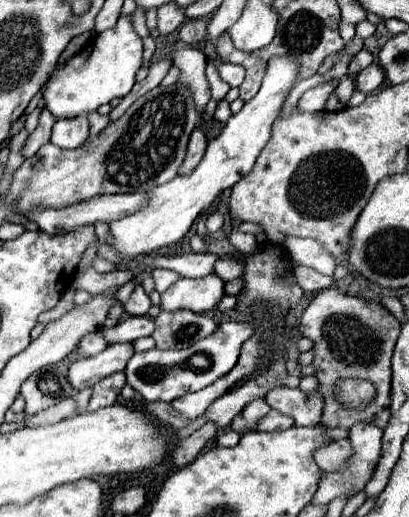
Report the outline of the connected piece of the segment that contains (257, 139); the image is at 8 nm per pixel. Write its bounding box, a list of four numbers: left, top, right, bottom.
[107,57,299,259]

